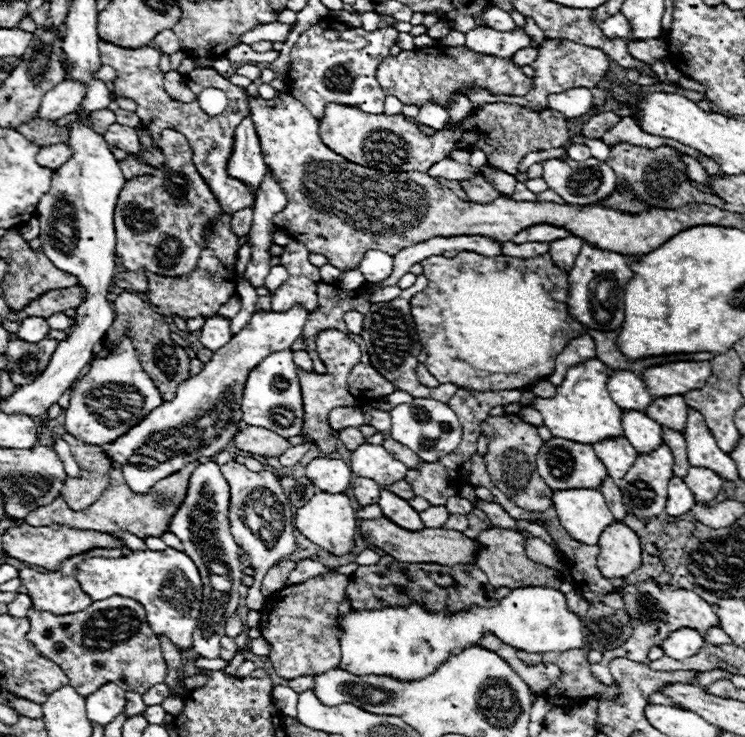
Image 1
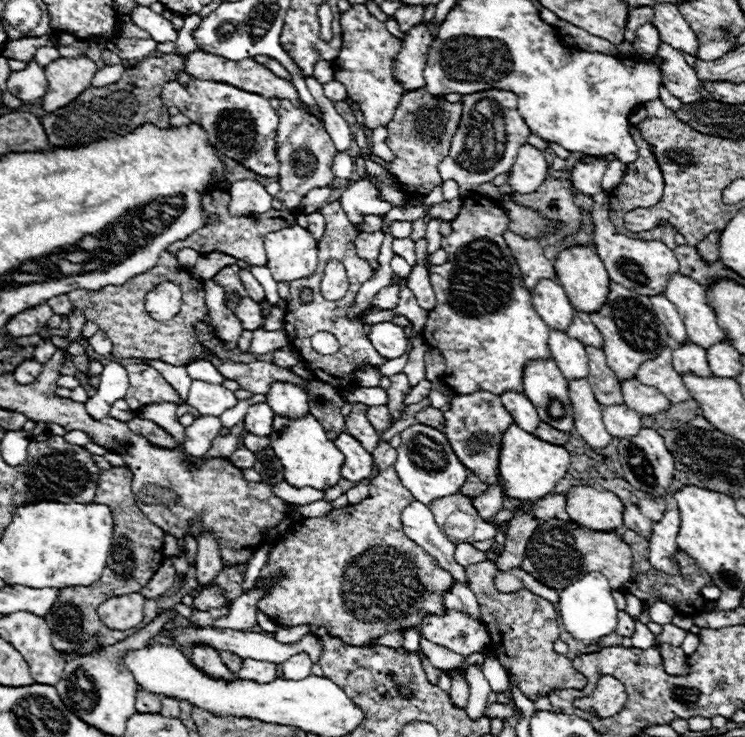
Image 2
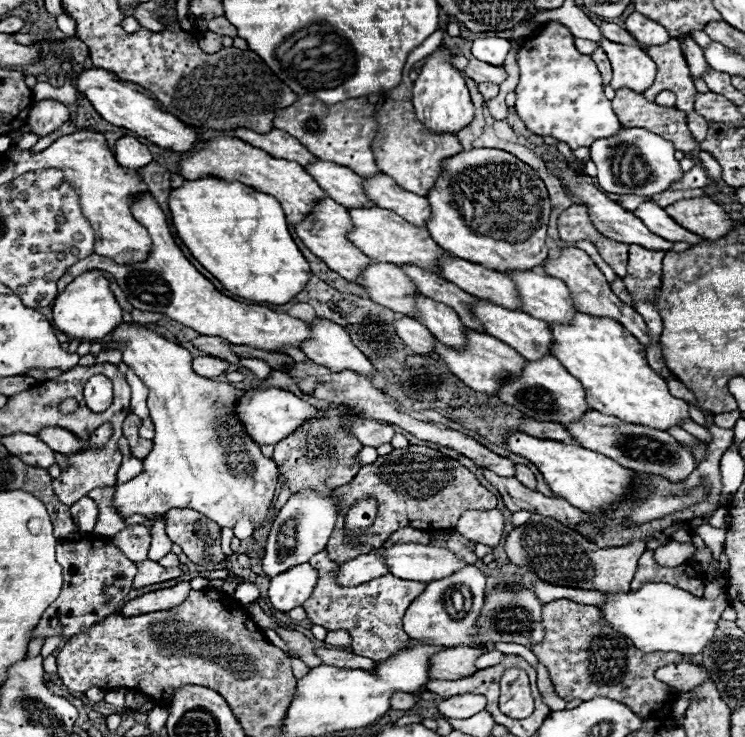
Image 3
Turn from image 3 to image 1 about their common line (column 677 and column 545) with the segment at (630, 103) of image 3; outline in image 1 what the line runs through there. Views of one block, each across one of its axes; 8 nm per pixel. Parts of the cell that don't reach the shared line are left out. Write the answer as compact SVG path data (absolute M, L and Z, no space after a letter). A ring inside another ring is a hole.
M496 102L496 104L484 104L482 108L474 108L472 114L468 114L464 120L460 122L450 122L450 128L446 130L436 130L432 136L424 136L422 130L418 128L418 124L412 124L404 114L394 114L394 116L386 116L386 114L366 114L360 108L352 108L346 104L326 104L324 110L324 118L320 120L320 140L324 144L328 144L328 148L332 148L332 152L344 156L346 160L366 166L366 168L376 168L382 172L410 172L410 170L418 170L418 172L428 172L432 168L432 164L450 158L452 150L484 150L488 164L492 168L504 170L508 174L516 174L516 166L518 162L528 154L528 152L536 152L536 150L550 150L550 148L558 148L564 146L570 140L570 132L568 132L568 122L564 116L560 116L560 112L552 112L552 110L530 110L518 104L504 104L504 102Z

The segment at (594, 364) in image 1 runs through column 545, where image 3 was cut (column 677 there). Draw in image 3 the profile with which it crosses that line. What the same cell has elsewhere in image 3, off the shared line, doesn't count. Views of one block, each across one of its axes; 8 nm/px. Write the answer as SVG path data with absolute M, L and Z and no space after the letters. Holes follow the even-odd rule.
M576 312L570 324L550 322L554 344L550 354L556 356L566 370L578 378L586 390L586 402L592 410L618 416L632 424L668 430L688 418L688 404L668 392L666 380L658 376L642 358L638 340L612 318L596 318Z

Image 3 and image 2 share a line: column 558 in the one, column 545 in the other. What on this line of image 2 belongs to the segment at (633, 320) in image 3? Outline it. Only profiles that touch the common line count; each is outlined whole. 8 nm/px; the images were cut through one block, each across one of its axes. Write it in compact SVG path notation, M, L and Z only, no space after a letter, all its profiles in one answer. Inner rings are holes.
M510 230L504 232L504 238L506 238L506 244L510 246L512 254L520 262L520 270L522 270L524 284L528 290L534 288L538 284L538 280L542 280L542 278L548 278L548 280L556 278L554 264L544 256L544 248L538 240L524 240Z

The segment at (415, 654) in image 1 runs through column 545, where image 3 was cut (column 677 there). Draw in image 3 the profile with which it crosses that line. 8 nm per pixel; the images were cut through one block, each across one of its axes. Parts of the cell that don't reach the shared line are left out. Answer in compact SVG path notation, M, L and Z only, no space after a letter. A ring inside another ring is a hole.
M664 582L644 584L644 588L636 592L608 592L608 596L610 604L600 608L604 620L628 636L642 652L678 652L684 656L700 654L706 644L710 644L722 610L728 608L726 596L706 600Z

